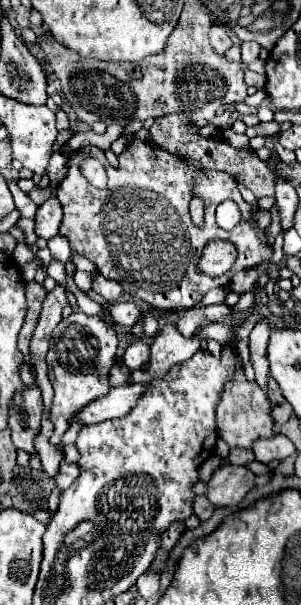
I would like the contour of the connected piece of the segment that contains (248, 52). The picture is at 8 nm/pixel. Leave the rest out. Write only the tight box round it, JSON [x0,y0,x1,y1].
[242,43,260,63]

